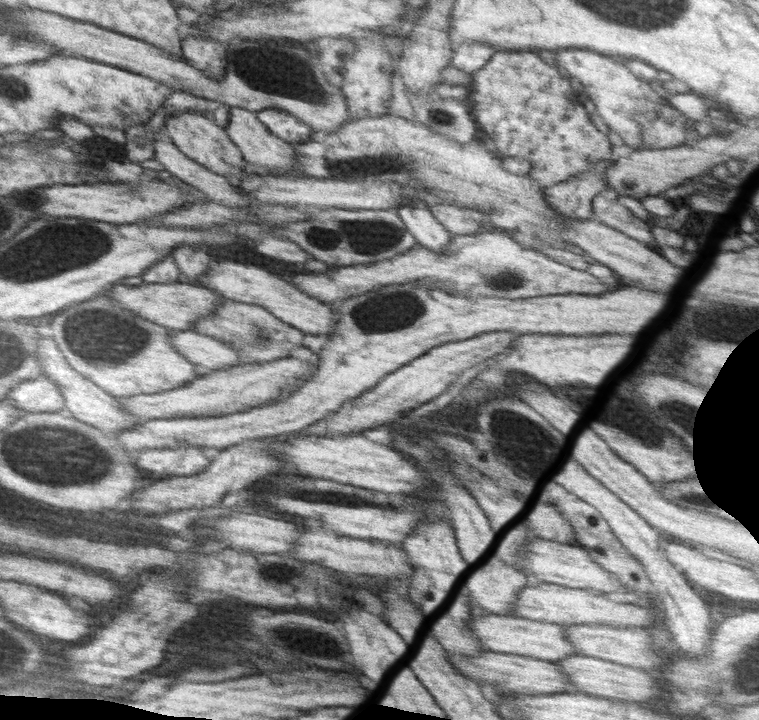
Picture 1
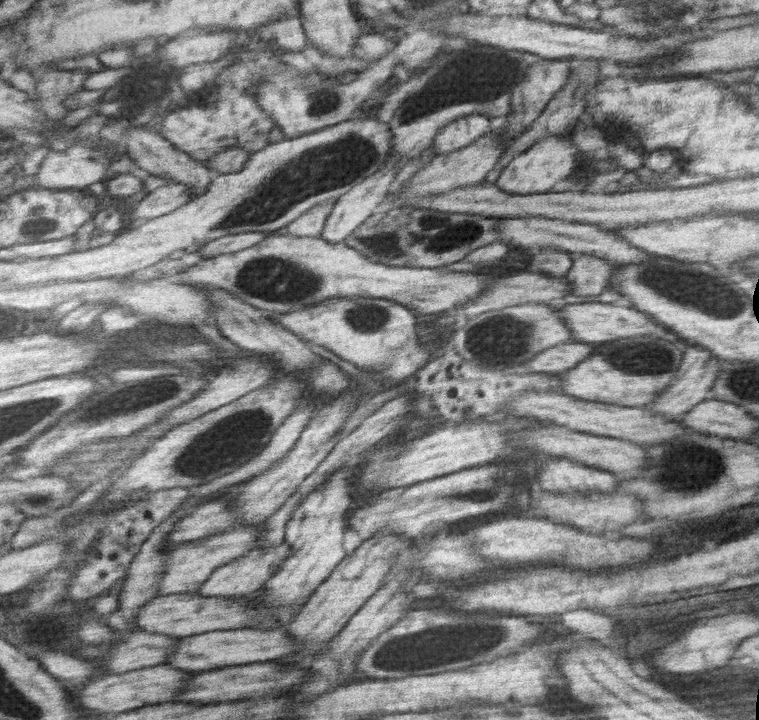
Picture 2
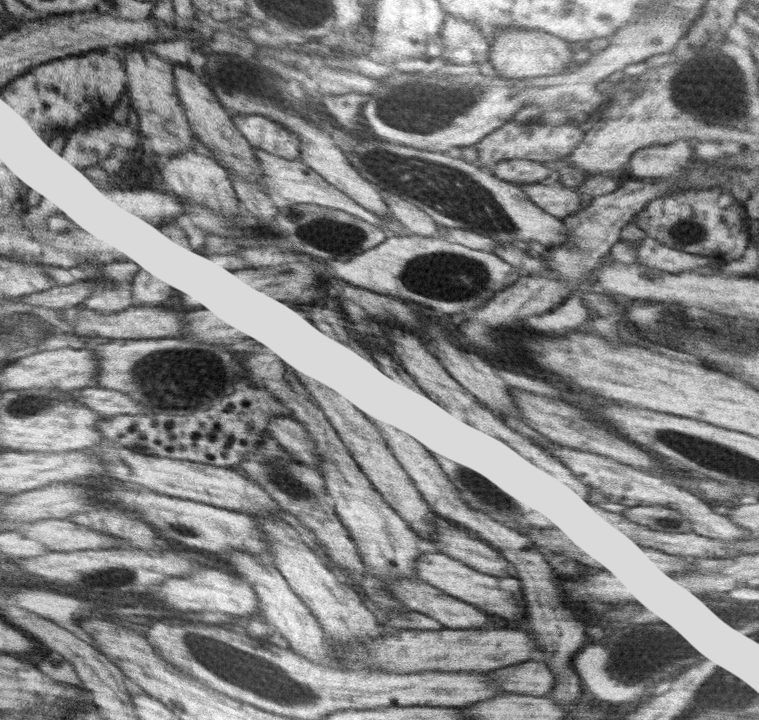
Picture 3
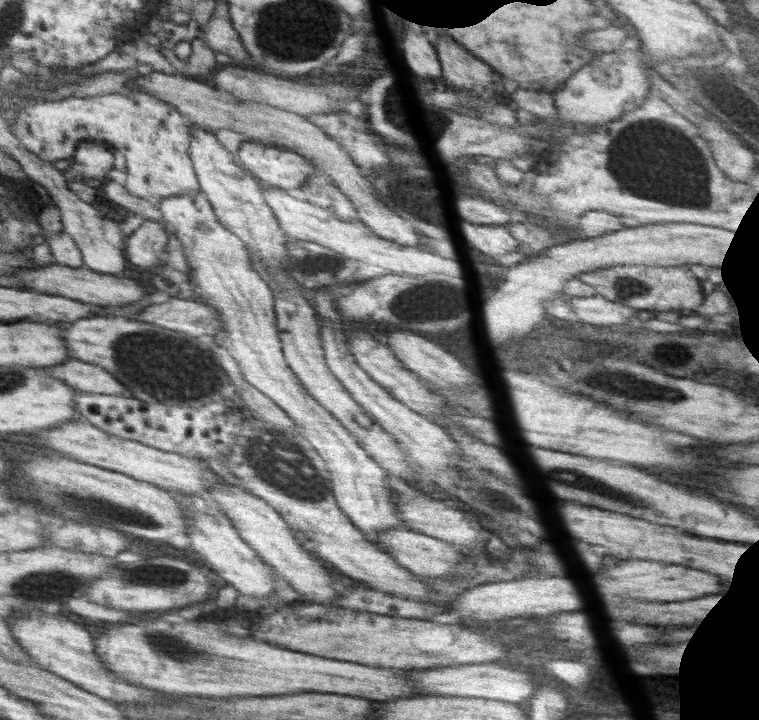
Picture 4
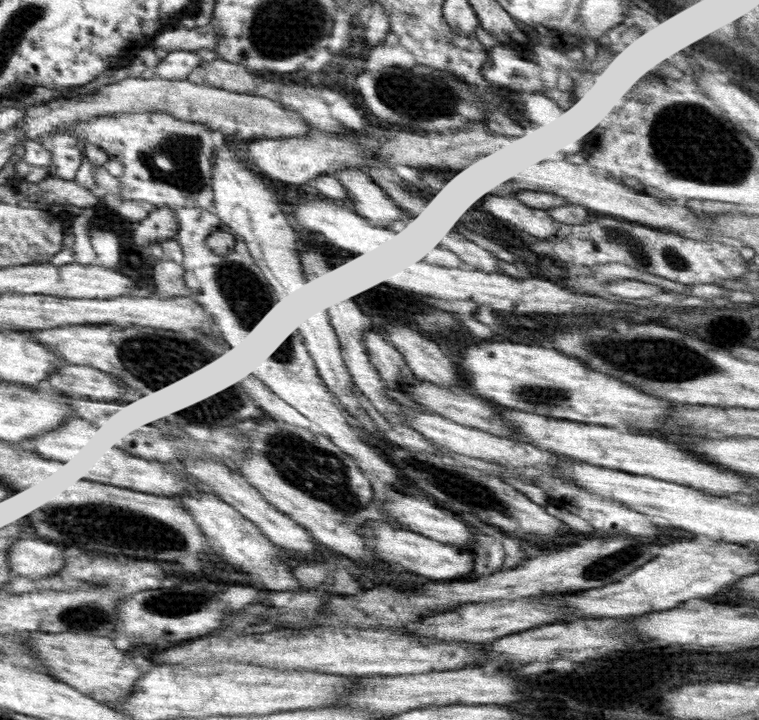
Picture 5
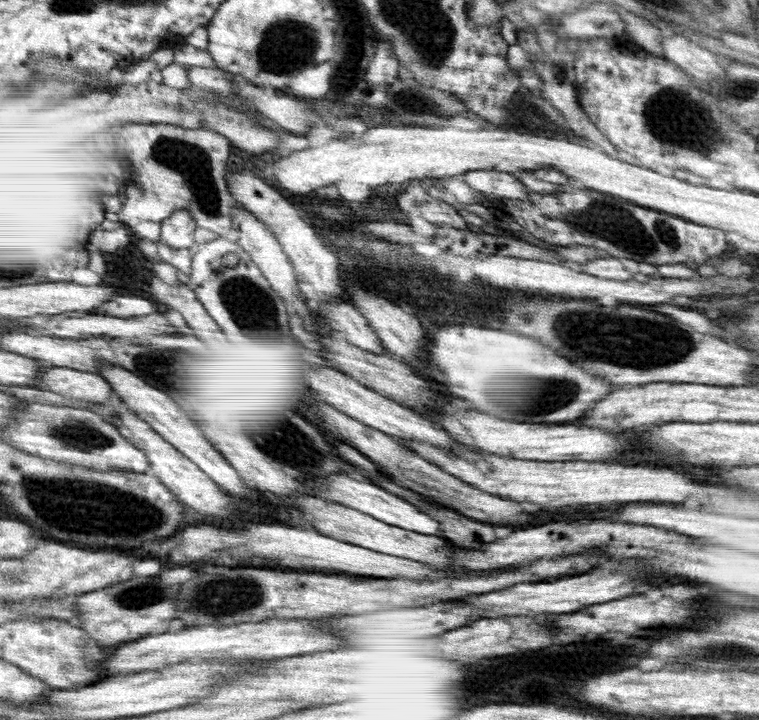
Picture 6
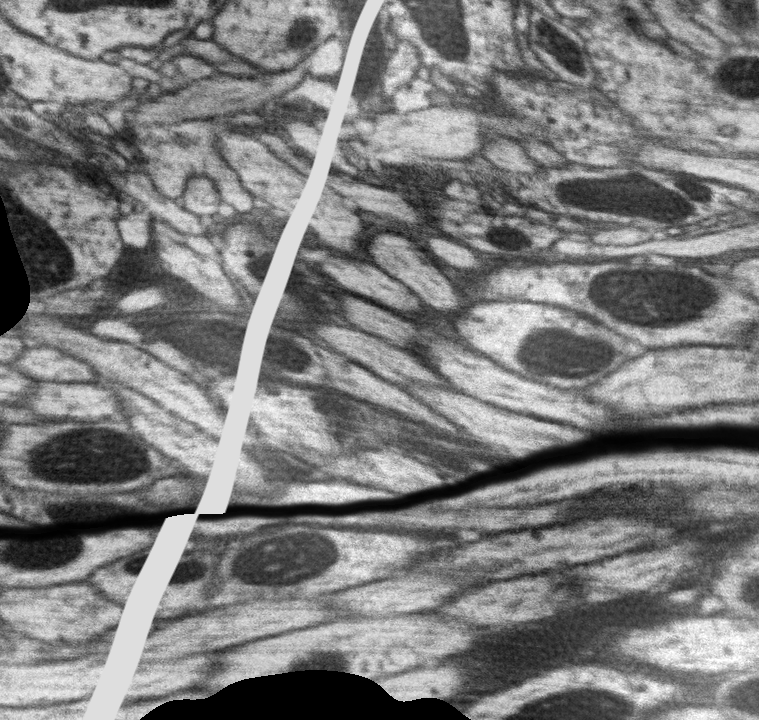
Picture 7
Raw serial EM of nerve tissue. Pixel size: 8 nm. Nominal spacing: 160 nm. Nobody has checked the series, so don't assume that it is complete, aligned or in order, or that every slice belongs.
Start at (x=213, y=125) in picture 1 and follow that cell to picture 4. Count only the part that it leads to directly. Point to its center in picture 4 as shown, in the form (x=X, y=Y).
(x=220, y=265)

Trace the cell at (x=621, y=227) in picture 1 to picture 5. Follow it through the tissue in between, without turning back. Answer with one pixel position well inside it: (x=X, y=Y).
(x=511, y=211)

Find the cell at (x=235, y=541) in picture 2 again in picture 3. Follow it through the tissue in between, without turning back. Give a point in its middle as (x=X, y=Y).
(x=454, y=578)

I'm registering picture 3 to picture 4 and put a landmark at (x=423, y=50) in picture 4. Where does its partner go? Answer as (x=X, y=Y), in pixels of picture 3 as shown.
(x=467, y=21)

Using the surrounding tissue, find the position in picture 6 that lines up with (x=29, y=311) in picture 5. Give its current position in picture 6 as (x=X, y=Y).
(x=47, y=325)

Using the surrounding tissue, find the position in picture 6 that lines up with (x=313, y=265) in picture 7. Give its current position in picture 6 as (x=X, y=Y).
(x=270, y=289)

